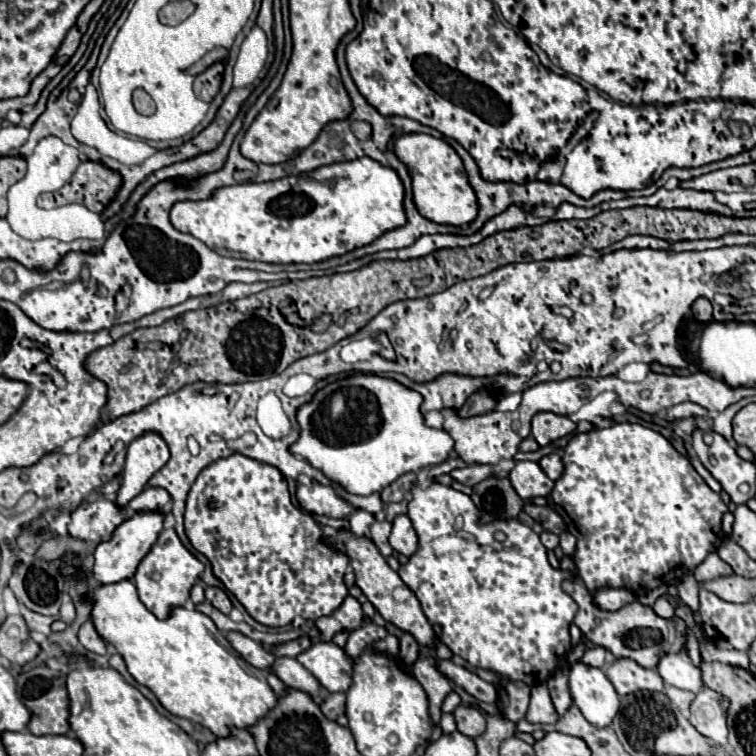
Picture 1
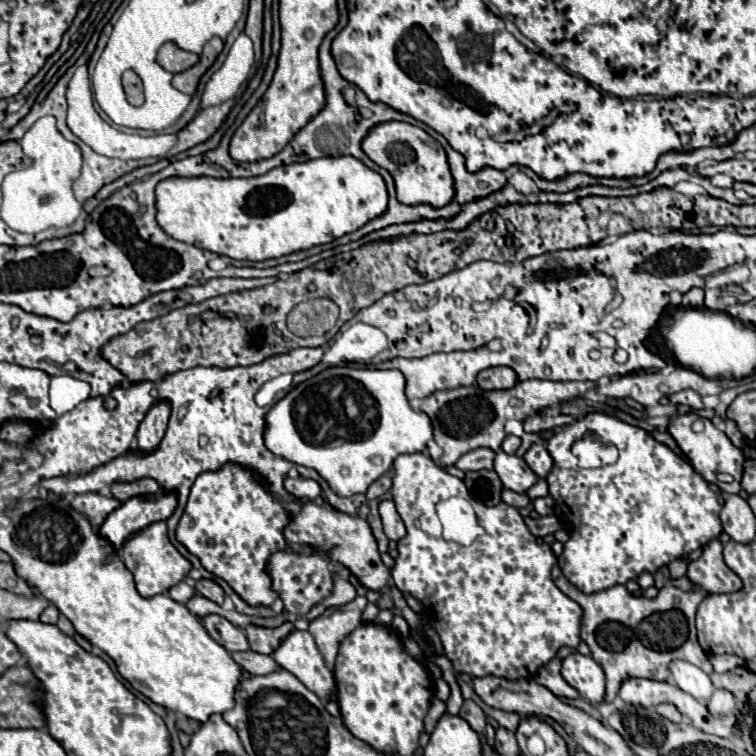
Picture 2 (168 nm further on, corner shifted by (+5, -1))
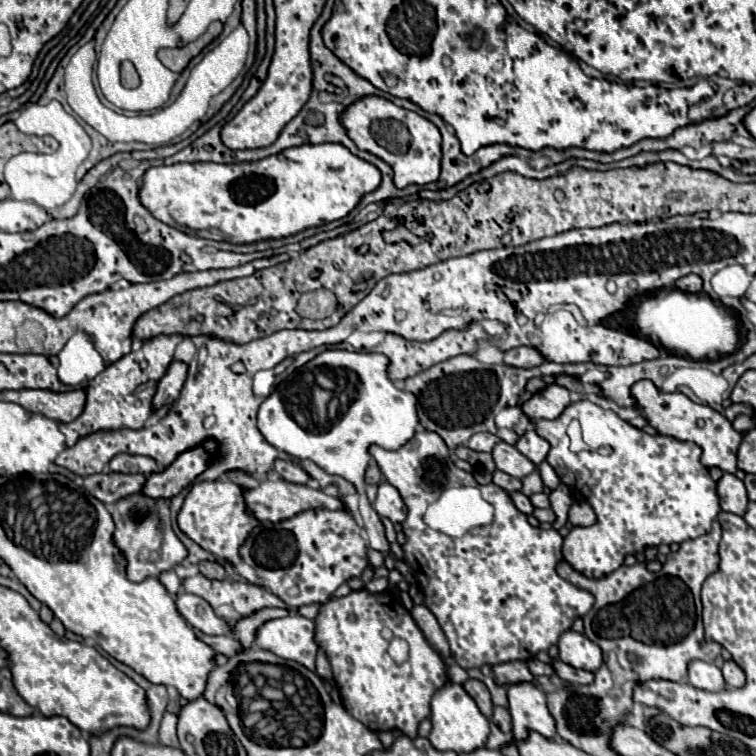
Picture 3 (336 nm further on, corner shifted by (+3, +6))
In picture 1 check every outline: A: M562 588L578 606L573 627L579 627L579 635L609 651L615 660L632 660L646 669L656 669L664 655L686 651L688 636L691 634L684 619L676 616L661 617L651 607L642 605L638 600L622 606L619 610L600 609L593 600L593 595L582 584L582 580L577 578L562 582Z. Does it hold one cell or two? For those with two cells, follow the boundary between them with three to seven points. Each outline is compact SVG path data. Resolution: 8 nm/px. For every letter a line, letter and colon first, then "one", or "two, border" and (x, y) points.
A: one

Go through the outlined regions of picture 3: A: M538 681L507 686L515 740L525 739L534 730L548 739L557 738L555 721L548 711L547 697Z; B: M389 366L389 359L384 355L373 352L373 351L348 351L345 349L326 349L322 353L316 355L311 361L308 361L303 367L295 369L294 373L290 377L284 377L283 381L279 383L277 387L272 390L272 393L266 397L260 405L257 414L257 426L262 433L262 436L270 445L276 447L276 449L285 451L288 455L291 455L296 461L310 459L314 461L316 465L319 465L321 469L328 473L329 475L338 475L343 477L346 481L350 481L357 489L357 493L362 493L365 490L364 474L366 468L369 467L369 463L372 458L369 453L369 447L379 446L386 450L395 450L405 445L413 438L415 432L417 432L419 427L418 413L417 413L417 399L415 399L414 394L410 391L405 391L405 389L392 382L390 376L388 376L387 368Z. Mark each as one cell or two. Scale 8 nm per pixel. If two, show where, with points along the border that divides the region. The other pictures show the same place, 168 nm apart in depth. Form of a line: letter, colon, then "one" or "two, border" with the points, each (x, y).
A: one
B: one

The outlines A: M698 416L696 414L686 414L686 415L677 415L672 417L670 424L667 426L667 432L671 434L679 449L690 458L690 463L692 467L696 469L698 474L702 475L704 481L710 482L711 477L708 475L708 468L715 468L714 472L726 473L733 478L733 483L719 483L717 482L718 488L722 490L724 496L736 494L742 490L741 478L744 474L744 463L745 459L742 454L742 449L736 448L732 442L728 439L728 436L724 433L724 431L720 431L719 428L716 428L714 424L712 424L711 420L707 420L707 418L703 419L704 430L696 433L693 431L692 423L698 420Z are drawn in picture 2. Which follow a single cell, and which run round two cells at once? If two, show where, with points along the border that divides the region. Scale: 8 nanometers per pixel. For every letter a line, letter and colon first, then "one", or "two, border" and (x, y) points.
A: one

